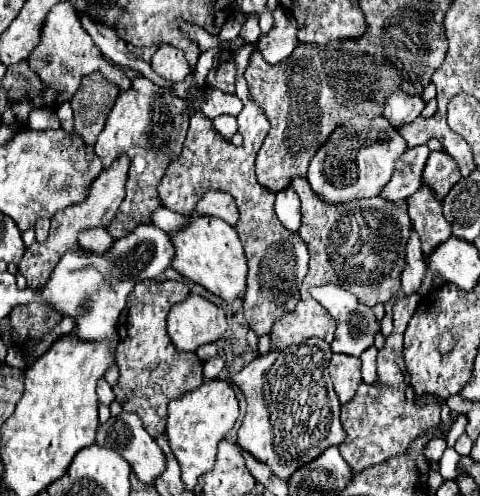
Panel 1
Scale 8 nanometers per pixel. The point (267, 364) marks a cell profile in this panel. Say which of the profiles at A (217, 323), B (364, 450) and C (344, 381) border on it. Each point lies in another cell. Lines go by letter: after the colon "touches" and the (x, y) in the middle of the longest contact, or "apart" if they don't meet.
A: apart
B: touches (341, 425)
C: touches (332, 381)

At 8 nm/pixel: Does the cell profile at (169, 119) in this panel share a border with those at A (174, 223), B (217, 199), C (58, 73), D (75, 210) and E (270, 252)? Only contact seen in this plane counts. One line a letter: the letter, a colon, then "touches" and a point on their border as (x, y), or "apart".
A: touches (151, 212)
B: apart
C: touches (128, 87)
D: touches (125, 182)
E: touches (170, 161)

